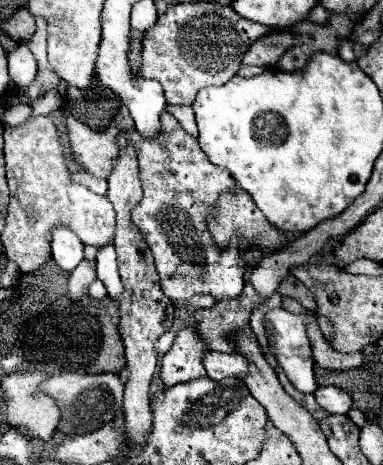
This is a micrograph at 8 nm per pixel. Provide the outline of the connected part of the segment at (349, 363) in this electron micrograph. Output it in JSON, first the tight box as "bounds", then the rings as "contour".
{"bounds":[308,318,362,370],"contour":[[[316,318],[308,326],[310,344],[314,350],[314,364],[318,370],[348,370],[356,368],[362,362],[362,354],[342,354],[330,346],[330,342],[320,334]]]}

